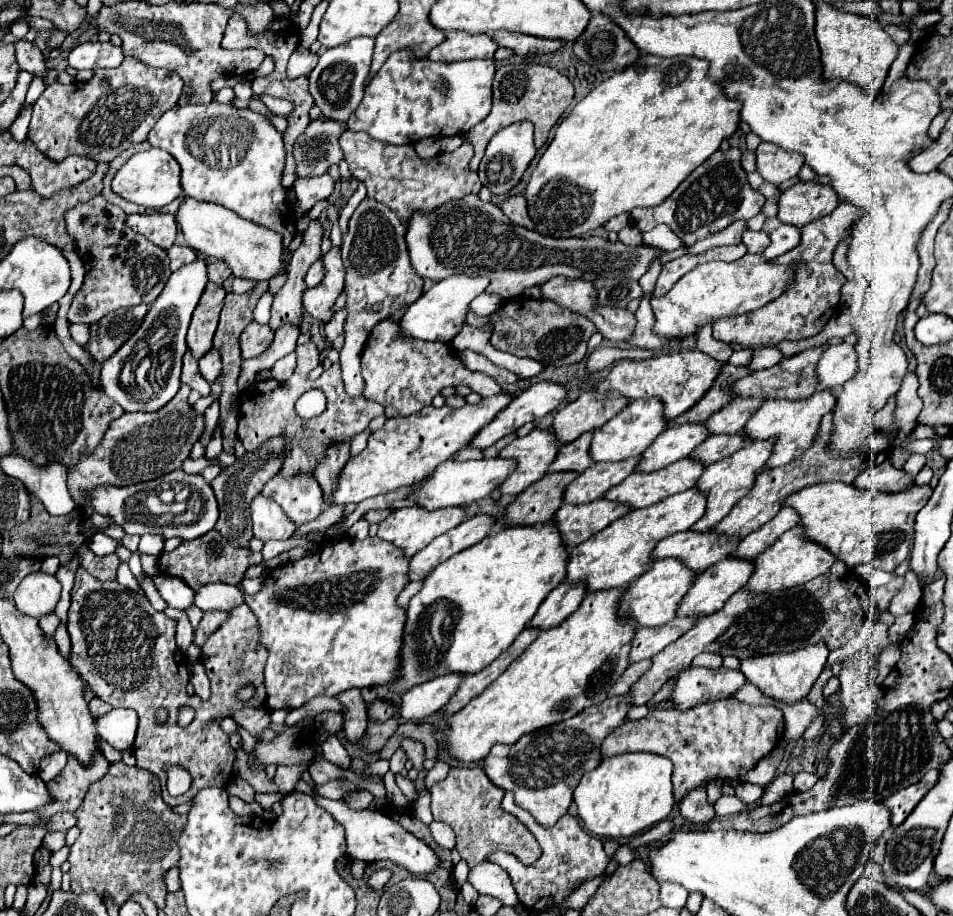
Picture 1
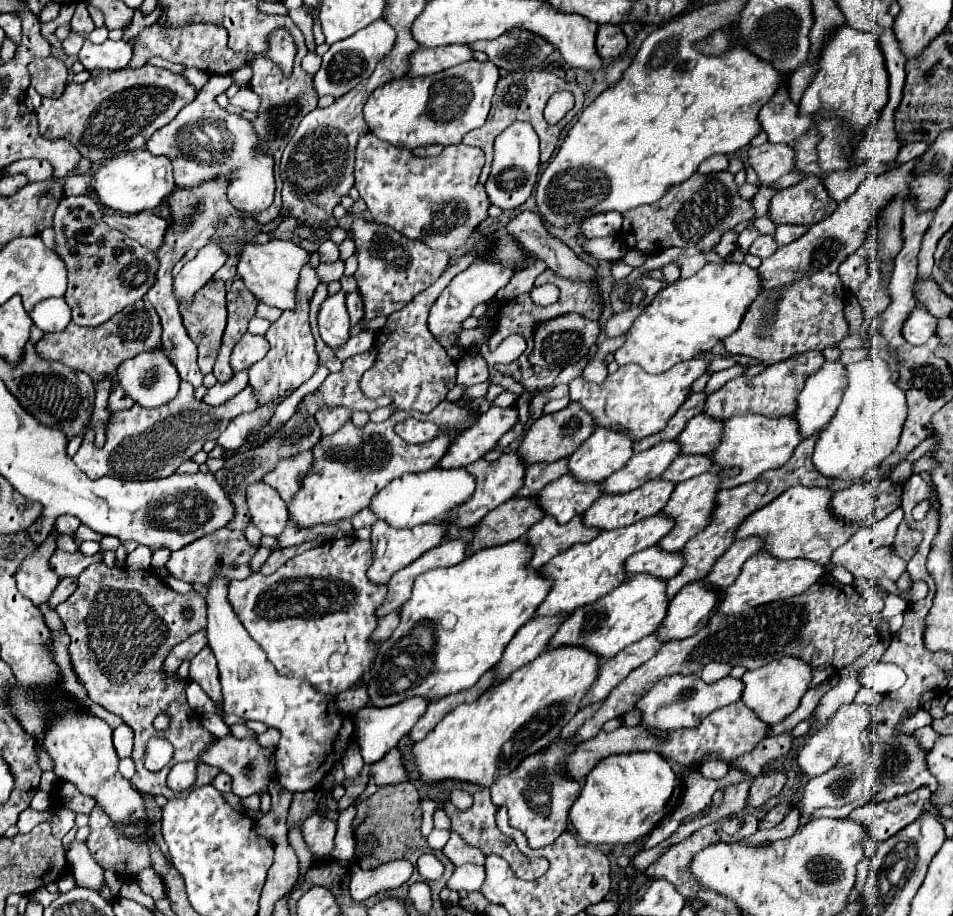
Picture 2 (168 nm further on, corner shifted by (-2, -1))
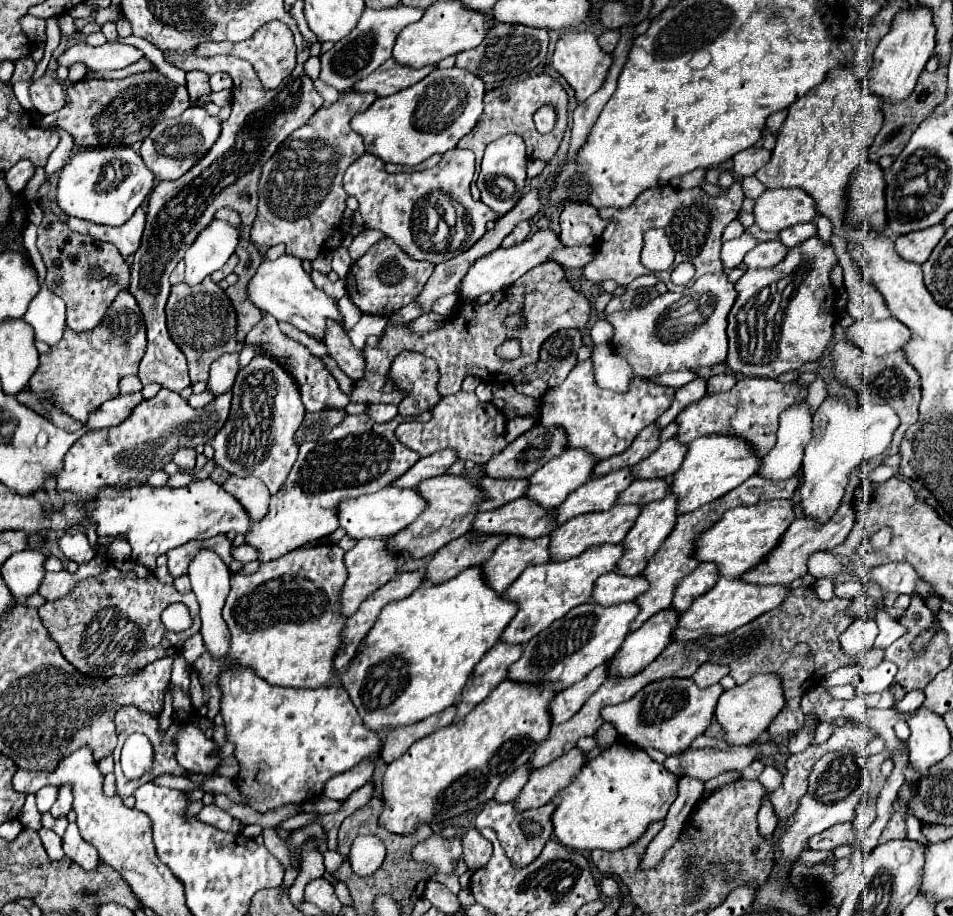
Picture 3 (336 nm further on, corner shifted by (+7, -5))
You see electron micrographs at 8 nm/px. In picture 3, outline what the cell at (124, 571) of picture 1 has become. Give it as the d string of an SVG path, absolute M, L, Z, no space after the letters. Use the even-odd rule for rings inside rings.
M66 531L58 541L58 549L68 561L74 561L78 565L92 561L96 555L82 531Z

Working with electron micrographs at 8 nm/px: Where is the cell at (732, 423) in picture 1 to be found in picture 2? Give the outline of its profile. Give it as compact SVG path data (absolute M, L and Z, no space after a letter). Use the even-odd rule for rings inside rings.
M695 415L679 435L683 453L713 453L723 439L723 427L721 419Z

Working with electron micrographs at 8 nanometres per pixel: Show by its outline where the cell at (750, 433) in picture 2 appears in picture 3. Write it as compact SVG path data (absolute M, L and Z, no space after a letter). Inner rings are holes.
M712 435L710 439L694 439L694 443L690 443L688 447L688 453L680 469L670 477L668 483L668 493L676 495L678 499L676 515L690 513L726 495L734 487L742 485L748 477L752 477L756 469L758 469L758 459L750 455L750 447L746 447L742 439L718 439L718 435Z

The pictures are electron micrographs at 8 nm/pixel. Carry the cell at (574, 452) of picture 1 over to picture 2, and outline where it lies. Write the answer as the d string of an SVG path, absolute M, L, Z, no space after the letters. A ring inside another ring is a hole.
M563 457L563 459L553 461L553 463L535 463L535 465L531 465L527 469L525 485L523 485L521 493L519 493L519 497L539 493L551 481L557 481L559 477L563 477L567 473L567 461L569 461L569 457Z

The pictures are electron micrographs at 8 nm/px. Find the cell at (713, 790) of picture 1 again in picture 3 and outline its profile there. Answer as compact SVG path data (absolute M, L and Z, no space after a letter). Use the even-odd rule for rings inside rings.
M774 743L733 747L728 751L704 748L690 749L682 755L672 755L664 761L664 767L676 777L696 777L696 779L712 779L724 771L738 770L750 765L750 761L758 757L772 757L776 751Z

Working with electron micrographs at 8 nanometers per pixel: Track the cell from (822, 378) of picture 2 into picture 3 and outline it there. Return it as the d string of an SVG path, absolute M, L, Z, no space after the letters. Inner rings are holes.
M806 403L788 407L780 415L780 427L776 431L776 445L762 457L758 475L764 479L780 481L790 479L802 465L804 447L812 437L812 415Z

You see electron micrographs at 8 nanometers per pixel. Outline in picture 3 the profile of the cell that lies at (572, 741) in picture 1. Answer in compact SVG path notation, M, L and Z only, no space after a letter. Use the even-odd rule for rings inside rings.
M490 801L482 809L482 813L476 817L476 827L492 827L498 833L498 841L500 841L502 849L506 851L506 857L512 861L514 867L522 869L522 867L530 865L530 861L534 861L542 853L546 841L552 837L552 827L550 827L552 813L554 813L554 803L548 803L538 809L530 809L522 815L514 815L512 803L500 805L496 801Z

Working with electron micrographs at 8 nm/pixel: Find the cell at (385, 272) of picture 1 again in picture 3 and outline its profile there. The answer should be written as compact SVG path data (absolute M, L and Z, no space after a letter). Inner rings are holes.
M382 239L374 243L364 257L360 257L348 271L346 289L352 303L370 315L392 315L394 311L406 307L416 295L422 293L426 281L432 275L432 263L410 259L392 239Z

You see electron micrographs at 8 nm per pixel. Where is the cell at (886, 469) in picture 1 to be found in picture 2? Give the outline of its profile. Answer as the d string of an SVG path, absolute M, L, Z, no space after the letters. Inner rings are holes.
M891 479L877 483L857 481L847 489L837 491L831 503L835 513L843 519L861 519L865 525L873 525L901 505L901 491L903 485L893 483Z

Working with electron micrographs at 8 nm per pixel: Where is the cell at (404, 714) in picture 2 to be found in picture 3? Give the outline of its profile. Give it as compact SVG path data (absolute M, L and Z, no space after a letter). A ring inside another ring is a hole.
M362 763L354 771L346 771L342 775L336 775L334 779L330 779L330 783L326 783L322 793L328 799L344 803L356 789L360 789L362 785L366 785L370 781L372 771L374 771L374 763Z

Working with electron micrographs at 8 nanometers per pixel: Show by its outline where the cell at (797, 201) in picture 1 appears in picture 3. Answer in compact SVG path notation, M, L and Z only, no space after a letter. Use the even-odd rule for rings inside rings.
M766 189L754 207L756 225L762 231L780 233L796 223L806 223L816 217L814 201L802 189Z

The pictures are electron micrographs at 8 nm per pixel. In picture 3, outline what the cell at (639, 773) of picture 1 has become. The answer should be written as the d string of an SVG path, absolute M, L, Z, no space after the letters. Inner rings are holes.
M612 745L606 751L602 751L598 757L586 761L578 775L558 791L558 805L552 813L552 827L556 839L568 847L568 849L578 849L578 851L594 851L594 849L604 849L604 851L618 851L622 847L628 847L636 839L642 837L646 827L652 821L662 821L668 813L668 807L674 803L678 795L678 777L666 771L664 765L652 761L646 751L638 747L628 747L628 745Z

